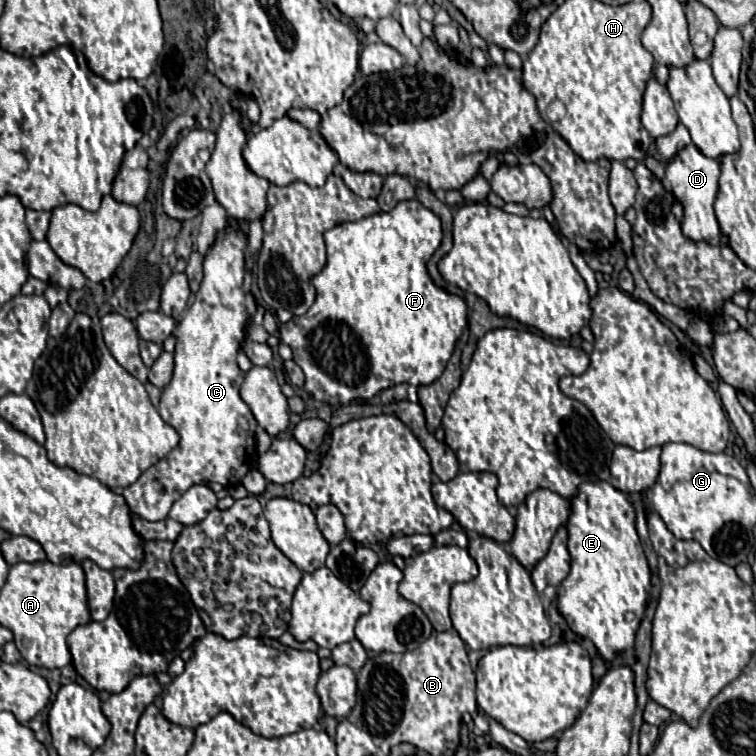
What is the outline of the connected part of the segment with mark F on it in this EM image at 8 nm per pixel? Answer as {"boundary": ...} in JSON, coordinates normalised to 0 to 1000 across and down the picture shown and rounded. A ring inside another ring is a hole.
{"boundary":[[[538,265],[538,267],[528,267],[517,280],[501,280],[501,283],[493,283],[493,286],[485,286],[485,288],[478,288],[472,294],[456,294],[456,296],[448,296],[438,304],[430,307],[430,320],[433,320],[433,349],[430,354],[414,365],[414,378],[419,381],[419,397],[417,402],[406,410],[403,418],[390,418],[385,421],[380,429],[369,429],[369,447],[374,455],[385,458],[388,463],[388,476],[398,484],[398,489],[403,492],[403,511],[401,511],[401,519],[417,529],[425,529],[425,532],[433,532],[438,537],[448,537],[448,534],[462,534],[464,529],[472,529],[472,526],[480,526],[480,529],[488,529],[493,526],[496,521],[501,521],[504,516],[509,513],[517,513],[522,508],[546,508],[546,511],[557,511],[557,508],[570,508],[575,505],[597,468],[599,468],[599,460],[604,455],[604,450],[610,447],[612,437],[618,434],[618,402],[612,394],[602,392],[602,389],[594,389],[589,384],[583,384],[581,378],[573,376],[573,370],[567,368],[567,360],[565,360],[565,347],[570,344],[570,339],[575,336],[575,331],[581,328],[586,317],[586,307],[583,307],[583,294],[581,288],[565,278],[554,265]]]}

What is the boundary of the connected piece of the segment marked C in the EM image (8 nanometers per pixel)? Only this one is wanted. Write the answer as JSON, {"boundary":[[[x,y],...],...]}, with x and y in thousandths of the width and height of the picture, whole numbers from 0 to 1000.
{"boundary":[[[306,296],[274,331],[269,339],[266,381],[229,442],[234,450],[231,489],[226,505],[216,513],[210,548],[234,569],[239,585],[216,608],[192,622],[179,640],[163,648],[173,677],[192,688],[208,690],[221,685],[231,664],[231,648],[239,653],[266,638],[313,643],[324,627],[340,616],[343,603],[335,582],[340,558],[316,524],[324,492],[313,484],[324,434],[340,413],[337,394],[321,384],[327,317],[327,310]]]}

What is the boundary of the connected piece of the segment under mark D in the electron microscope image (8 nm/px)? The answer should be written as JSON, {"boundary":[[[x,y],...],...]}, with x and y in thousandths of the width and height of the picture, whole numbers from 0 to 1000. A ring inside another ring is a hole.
{"boundary":[[[911,190],[882,217],[880,238],[903,272],[901,304],[906,315],[917,320],[935,320],[940,325],[964,325],[964,315],[954,307],[943,280],[943,270],[951,251],[951,214],[930,206],[917,190]]]}

